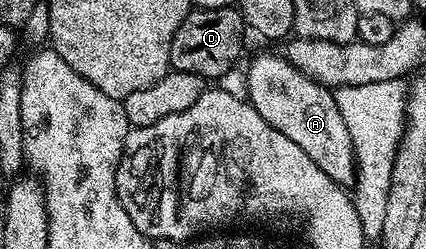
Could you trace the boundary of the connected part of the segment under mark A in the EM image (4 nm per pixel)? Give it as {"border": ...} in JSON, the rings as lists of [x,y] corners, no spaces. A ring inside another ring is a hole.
{"border":[[[286,55],[259,56],[247,68],[246,99],[269,122],[271,128],[281,130],[285,138],[290,138],[333,178],[333,182],[344,186],[354,185],[356,179],[355,147],[349,138],[349,126],[337,110],[337,102],[332,89],[316,80],[310,80],[295,69]]]}

